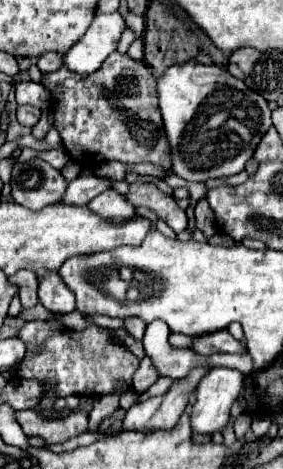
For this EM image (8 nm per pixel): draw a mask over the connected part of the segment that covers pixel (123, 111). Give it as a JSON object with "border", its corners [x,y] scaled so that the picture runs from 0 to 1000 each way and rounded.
{"border":[[[403,109],[360,143],[318,160],[276,160],[233,143],[155,156],[148,181],[177,194],[191,271],[254,343],[304,348],[544,348],[608,356],[601,305],[558,232],[551,164],[509,130],[473,130],[445,113]]]}

